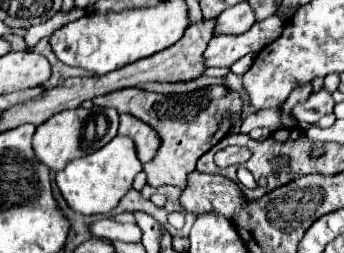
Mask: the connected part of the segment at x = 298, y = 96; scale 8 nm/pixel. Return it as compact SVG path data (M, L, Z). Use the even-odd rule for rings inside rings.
M306 83L299 85L299 88L295 88L289 95L288 99L282 106L282 112L284 112L294 123L297 120L292 116L292 108L300 101L305 100L311 93L312 84Z

